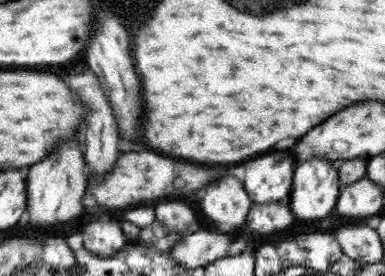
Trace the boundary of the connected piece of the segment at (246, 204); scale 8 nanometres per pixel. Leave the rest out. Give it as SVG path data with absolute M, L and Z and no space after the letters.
M230 173L210 184L200 201L202 213L217 231L236 232L247 220L253 206L251 196L244 189L241 173Z

